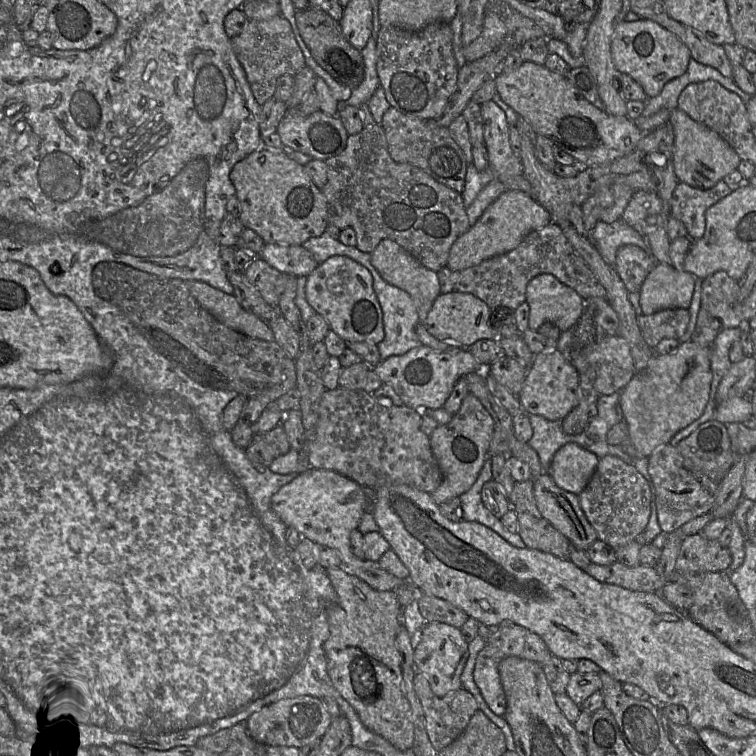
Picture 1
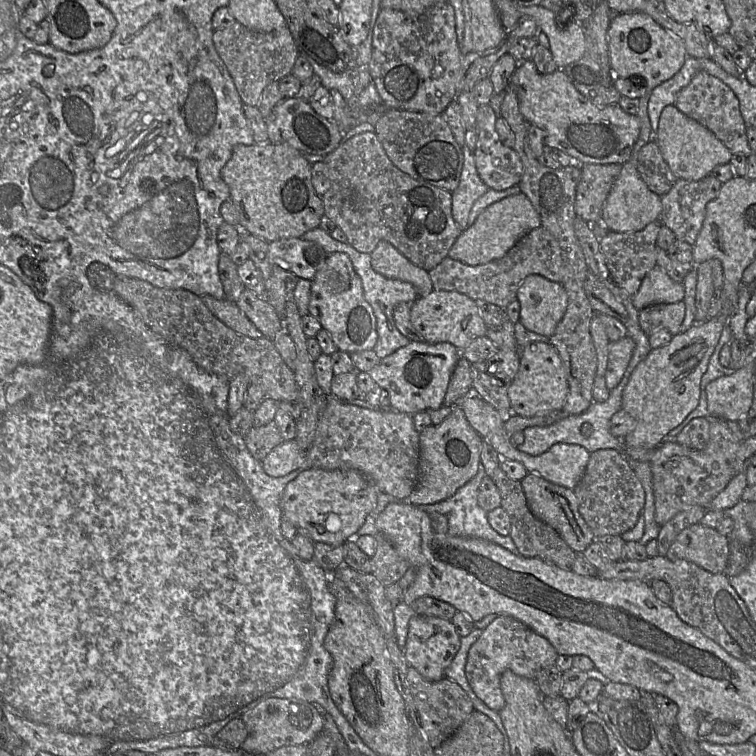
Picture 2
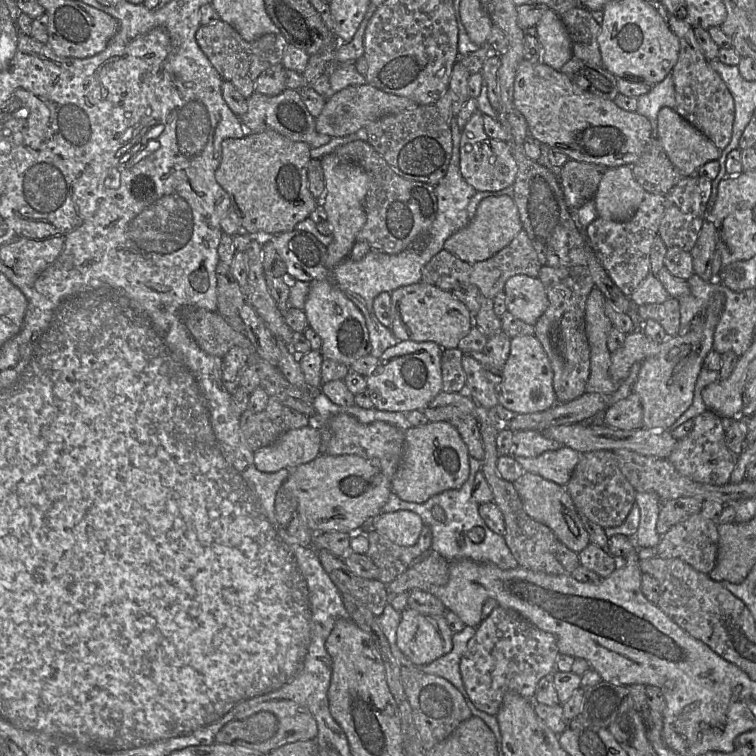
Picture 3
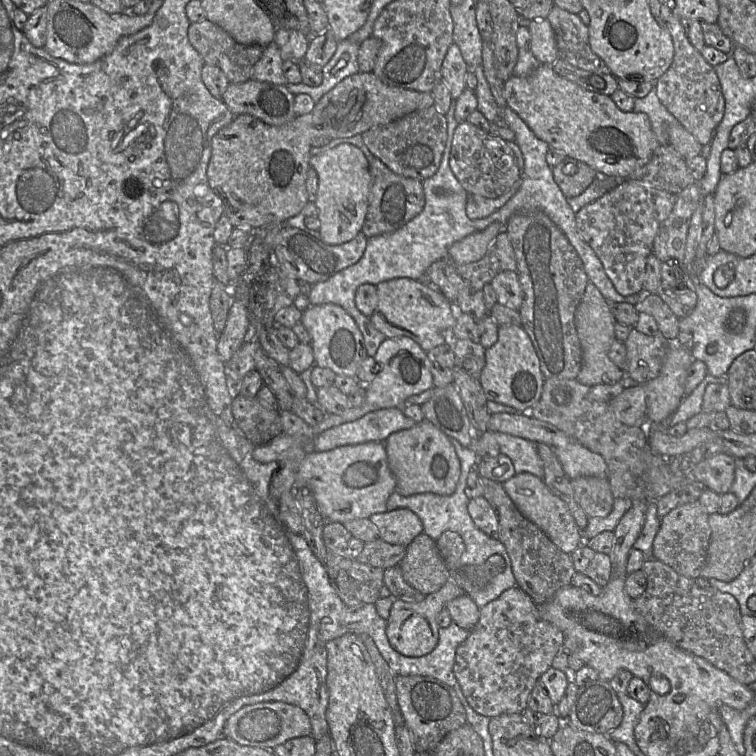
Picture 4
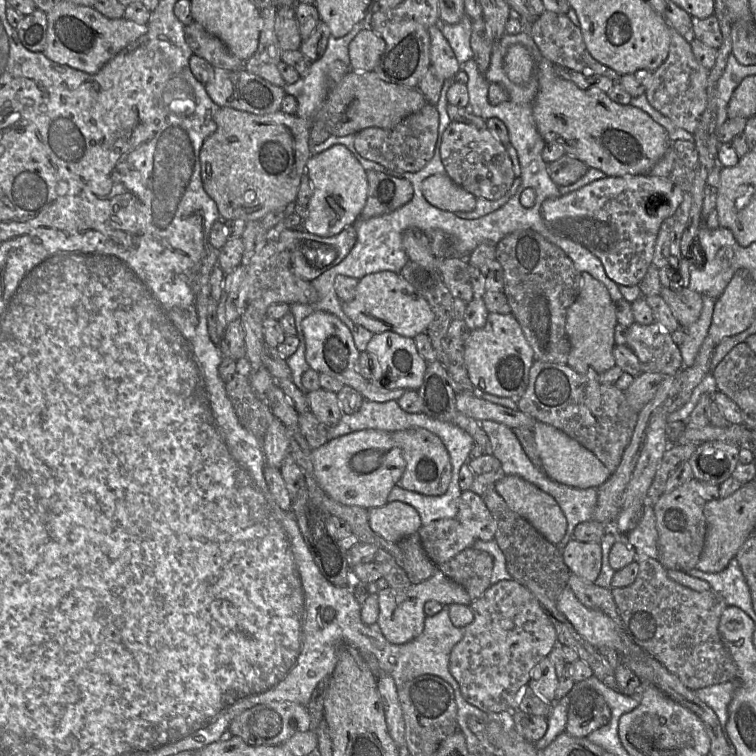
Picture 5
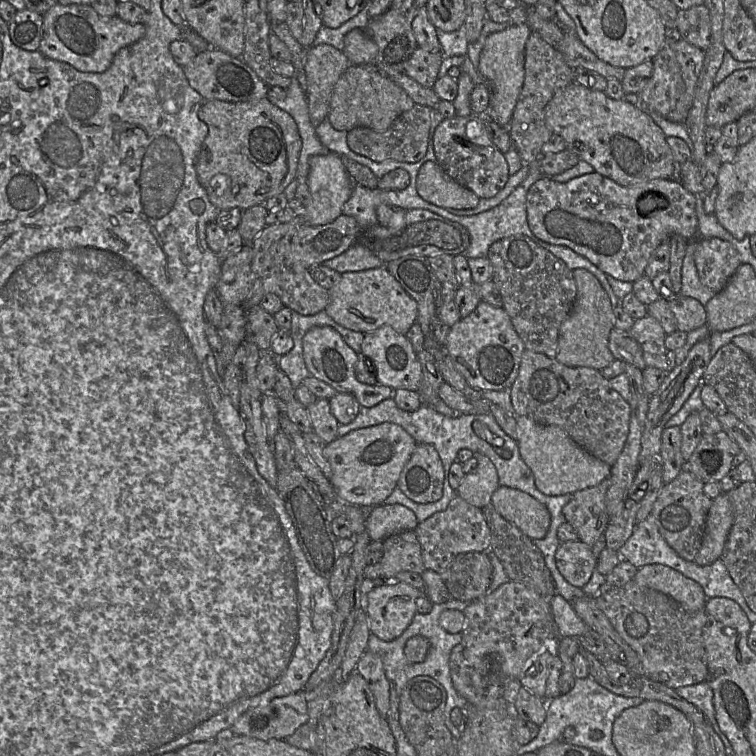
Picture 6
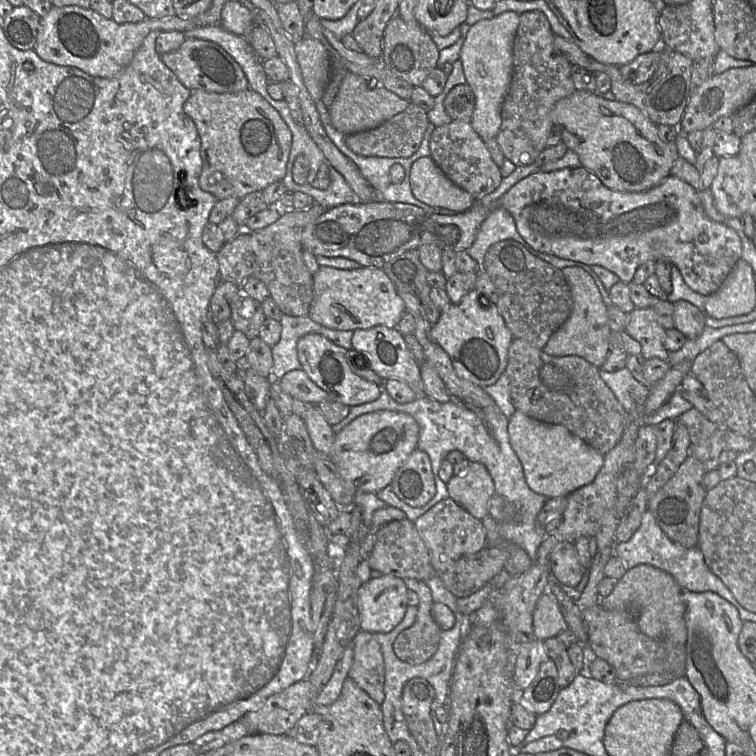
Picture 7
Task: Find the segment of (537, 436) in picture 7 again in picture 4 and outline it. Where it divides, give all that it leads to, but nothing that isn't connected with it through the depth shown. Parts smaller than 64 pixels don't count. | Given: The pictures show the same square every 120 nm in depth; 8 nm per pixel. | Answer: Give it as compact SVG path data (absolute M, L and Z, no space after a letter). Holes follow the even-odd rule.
M578 442L551 446L564 472L570 479L580 476L607 478L607 465L604 458Z

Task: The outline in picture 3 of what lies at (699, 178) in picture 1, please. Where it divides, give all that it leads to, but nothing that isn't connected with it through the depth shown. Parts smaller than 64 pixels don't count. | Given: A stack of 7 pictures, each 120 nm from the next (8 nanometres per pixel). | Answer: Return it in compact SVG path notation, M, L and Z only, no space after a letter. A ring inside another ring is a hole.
M672 108L659 111L657 130L668 158L683 177L695 175L702 165L721 155L722 150Z

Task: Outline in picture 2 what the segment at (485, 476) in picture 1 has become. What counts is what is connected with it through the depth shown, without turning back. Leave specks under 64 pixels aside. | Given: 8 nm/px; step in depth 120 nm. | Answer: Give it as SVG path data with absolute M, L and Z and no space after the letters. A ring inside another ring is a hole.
M480 462L476 475L464 486L459 488L453 496L434 504L421 505L419 507L428 514L439 513L445 515L448 520L447 534L450 536L485 539L507 549L516 555L520 555L517 547L509 535L502 536L490 526L487 519L488 512L486 512L478 504L478 490L485 475L485 468Z

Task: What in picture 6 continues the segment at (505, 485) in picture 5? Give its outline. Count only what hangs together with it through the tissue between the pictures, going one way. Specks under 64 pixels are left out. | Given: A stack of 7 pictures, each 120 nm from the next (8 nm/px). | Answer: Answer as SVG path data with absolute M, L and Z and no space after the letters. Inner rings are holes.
M499 486L491 504L507 521L531 539L542 539L551 525L548 508L531 495L510 487Z

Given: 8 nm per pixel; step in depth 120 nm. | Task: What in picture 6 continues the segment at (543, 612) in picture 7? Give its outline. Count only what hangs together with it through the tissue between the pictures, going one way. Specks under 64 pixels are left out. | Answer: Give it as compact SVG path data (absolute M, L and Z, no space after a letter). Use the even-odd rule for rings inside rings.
M555 594L549 601L553 621L555 624L555 634L560 637L579 638L584 635L589 627L579 618L572 603L564 599L561 595Z

